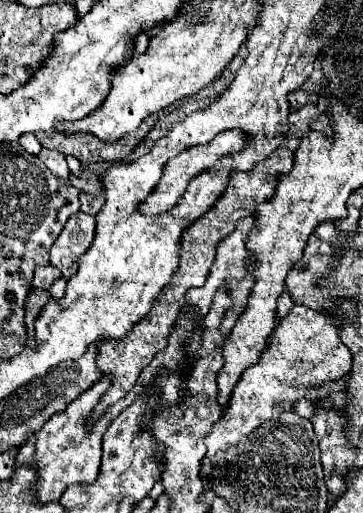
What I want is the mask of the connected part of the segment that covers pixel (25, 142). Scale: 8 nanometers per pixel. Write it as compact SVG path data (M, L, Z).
M27 133L19 139L19 143L31 153L31 155L37 155L41 151L41 145L39 145L39 139L33 135L33 133Z

